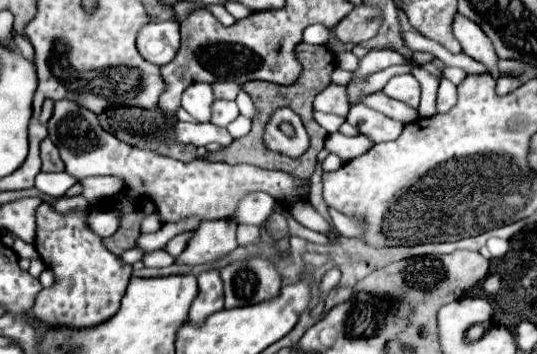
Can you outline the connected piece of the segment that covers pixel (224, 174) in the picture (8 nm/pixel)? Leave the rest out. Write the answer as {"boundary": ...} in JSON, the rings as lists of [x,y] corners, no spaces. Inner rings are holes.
{"boundary":[[[57,101],[53,115],[47,123],[49,139],[61,153],[65,171],[83,181],[95,175],[111,175],[124,181],[127,187],[140,195],[147,196],[157,206],[161,223],[177,223],[189,217],[199,217],[201,221],[231,219],[237,211],[239,201],[245,195],[263,191],[271,195],[277,203],[291,207],[293,203],[307,201],[309,179],[299,179],[289,173],[261,169],[253,165],[227,165],[209,161],[183,163],[171,157],[163,157],[153,151],[131,147],[117,137],[111,137],[89,109],[83,109],[73,101]],[[191,165],[191,173],[189,173]]]}

